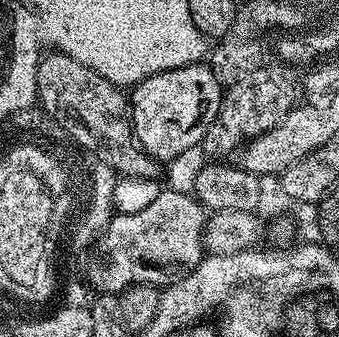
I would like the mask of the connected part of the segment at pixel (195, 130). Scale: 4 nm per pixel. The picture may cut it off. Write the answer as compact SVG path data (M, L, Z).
M197 63L170 71L162 71L158 75L150 75L145 81L139 81L130 93L130 122L132 135L135 137L137 145L160 163L182 156L187 149L196 149L206 135L207 128L218 115L224 92L225 90L208 63Z

